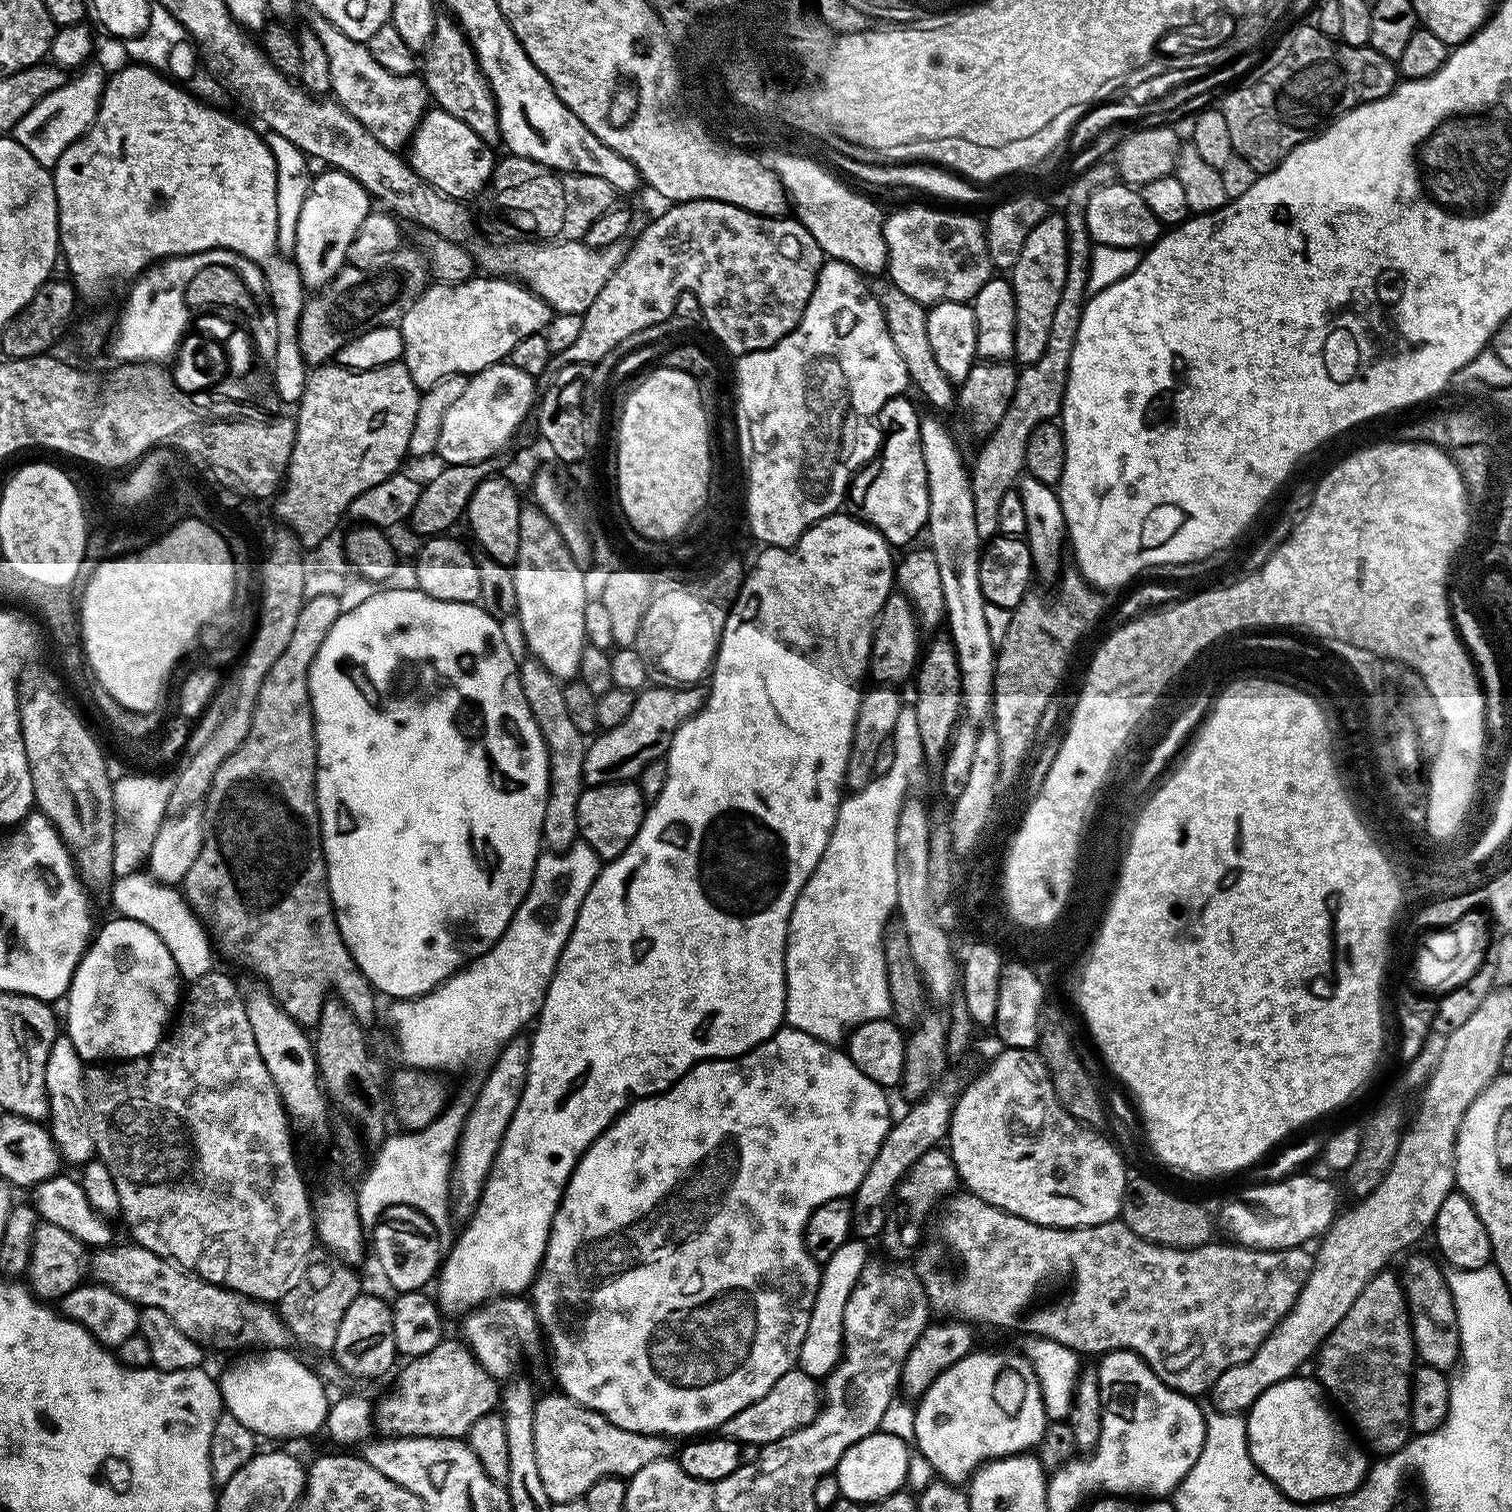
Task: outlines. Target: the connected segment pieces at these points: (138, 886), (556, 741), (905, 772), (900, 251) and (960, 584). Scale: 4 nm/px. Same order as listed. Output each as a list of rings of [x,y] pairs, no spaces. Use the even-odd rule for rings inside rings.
[[[117,879],[110,889],[116,895],[116,908],[121,917],[134,922],[142,922],[142,926],[150,926],[162,942],[166,942],[166,950],[170,950],[170,958],[174,958],[176,971],[181,981],[191,982],[202,978],[213,971],[212,952],[214,944],[209,933],[201,924],[195,912],[188,906],[188,901],[175,887],[159,884],[156,880],[120,880]]]
[[[531,658],[521,659],[518,671],[522,694],[530,706],[530,714],[534,714],[534,722],[542,734],[544,745],[548,747],[548,797],[546,814],[542,818],[542,844],[549,852],[565,852],[571,844],[577,843],[580,835],[578,798],[586,787],[582,778],[586,736],[570,719],[566,710],[564,684],[557,676],[550,674],[546,666]]]
[[[901,707],[898,722],[894,726],[890,739],[894,742],[894,766],[890,766],[890,770],[886,770],[886,774],[873,778],[864,788],[848,794],[852,796],[845,795],[841,799],[832,833],[826,842],[826,850],[822,854],[818,866],[814,866],[810,878],[802,886],[802,890],[794,902],[794,910],[788,919],[788,945],[784,948],[784,1019],[787,1027],[802,1030],[806,1034],[818,1038],[822,1043],[833,1046],[839,1045],[857,1024],[865,1024],[867,1020],[883,1020],[892,1015],[890,990],[886,986],[884,927],[889,920],[893,919],[896,912],[896,895],[898,894],[898,882],[894,875],[894,836],[898,834],[898,814],[902,810],[905,800],[909,799],[910,796],[908,788],[914,787],[923,778],[924,760],[926,761],[926,753],[922,746],[922,734],[918,734],[918,718],[915,707]]]
[[[900,208],[885,215],[884,237],[888,251],[887,279],[919,304],[931,306],[943,300],[971,302],[978,290],[993,279],[984,224],[972,216],[939,212],[936,208]]]
[[[925,415],[920,422],[922,458],[926,462],[928,479],[927,543],[938,562],[938,574],[942,578],[942,598],[947,635],[952,641],[958,670],[960,671],[960,695],[967,719],[984,722],[992,710],[992,691],[996,677],[997,641],[993,640],[988,625],[988,610],[980,581],[980,554],[982,541],[978,526],[974,523],[974,498],[972,482],[966,460],[960,457],[960,448],[952,432],[940,420]]]

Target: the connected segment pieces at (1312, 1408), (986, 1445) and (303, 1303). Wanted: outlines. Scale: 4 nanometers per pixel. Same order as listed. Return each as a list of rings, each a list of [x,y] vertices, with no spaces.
[[[1297,1374],[1270,1386],[1247,1409],[1250,1458],[1279,1492],[1297,1504],[1349,1496],[1368,1475],[1369,1453],[1348,1433],[1349,1425],[1340,1421],[1331,1407],[1319,1380]]]
[[[973,1350],[968,1355],[961,1358],[960,1361],[954,1362],[953,1365],[950,1365],[949,1368],[943,1369],[942,1374],[938,1374],[938,1378],[934,1378],[934,1382],[932,1385],[924,1391],[924,1395],[919,1397],[918,1403],[920,1404],[916,1408],[916,1417],[912,1420],[912,1432],[916,1435],[916,1444],[914,1440],[914,1448],[921,1452],[924,1455],[924,1460],[929,1464],[930,1467],[933,1468],[935,1475],[942,1480],[949,1480],[951,1484],[963,1485],[965,1482],[971,1480],[972,1473],[976,1471],[977,1468],[980,1467],[981,1464],[987,1464],[990,1460],[997,1460],[998,1458],[1002,1458],[1003,1456],[1014,1456],[1018,1452],[1027,1452],[1029,1450],[1035,1449],[1037,1445],[1039,1445],[1040,1439],[1044,1436],[1044,1429],[1046,1425],[1049,1423],[1049,1418],[1044,1413],[1044,1403],[1042,1402],[1042,1390],[1038,1386],[1038,1378],[1034,1374],[1034,1370],[1032,1369],[1032,1363],[1028,1360],[1027,1356],[1021,1354],[1019,1351],[1016,1352],[979,1352],[979,1350]]]
[[[313,1247],[308,1259],[304,1261],[303,1271],[307,1272],[336,1272],[336,1284],[340,1289],[336,1293],[315,1292],[312,1288],[297,1286],[288,1291],[286,1303],[279,1309],[280,1317],[284,1319],[284,1324],[288,1327],[289,1337],[300,1344],[305,1344],[308,1348],[313,1348],[316,1352],[331,1353],[334,1346],[334,1338],[338,1338],[338,1326],[342,1322],[342,1314],[350,1302],[358,1295],[356,1288],[360,1280],[355,1276],[351,1267],[345,1266],[338,1257],[331,1252],[325,1252],[323,1247]]]

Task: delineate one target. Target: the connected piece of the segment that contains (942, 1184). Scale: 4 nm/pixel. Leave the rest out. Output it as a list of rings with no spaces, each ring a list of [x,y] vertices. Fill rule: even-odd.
[[[937,1146],[922,1154],[918,1162],[911,1165],[896,1185],[894,1203],[887,1211],[888,1216],[880,1235],[880,1243],[892,1252],[900,1248],[913,1249],[916,1241],[921,1239],[920,1228],[931,1214],[938,1198],[951,1195],[957,1186],[956,1167],[947,1149]]]

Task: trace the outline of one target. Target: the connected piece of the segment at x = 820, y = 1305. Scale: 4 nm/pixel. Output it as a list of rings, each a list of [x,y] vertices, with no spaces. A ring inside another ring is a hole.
[[[849,1238],[820,1270],[820,1285],[814,1298],[814,1306],[810,1310],[810,1322],[806,1326],[806,1338],[802,1338],[798,1367],[806,1374],[817,1378],[825,1378],[835,1370],[844,1351],[844,1331],[842,1330],[842,1314],[846,1314],[846,1302],[860,1281],[862,1270],[870,1259],[869,1241]]]

